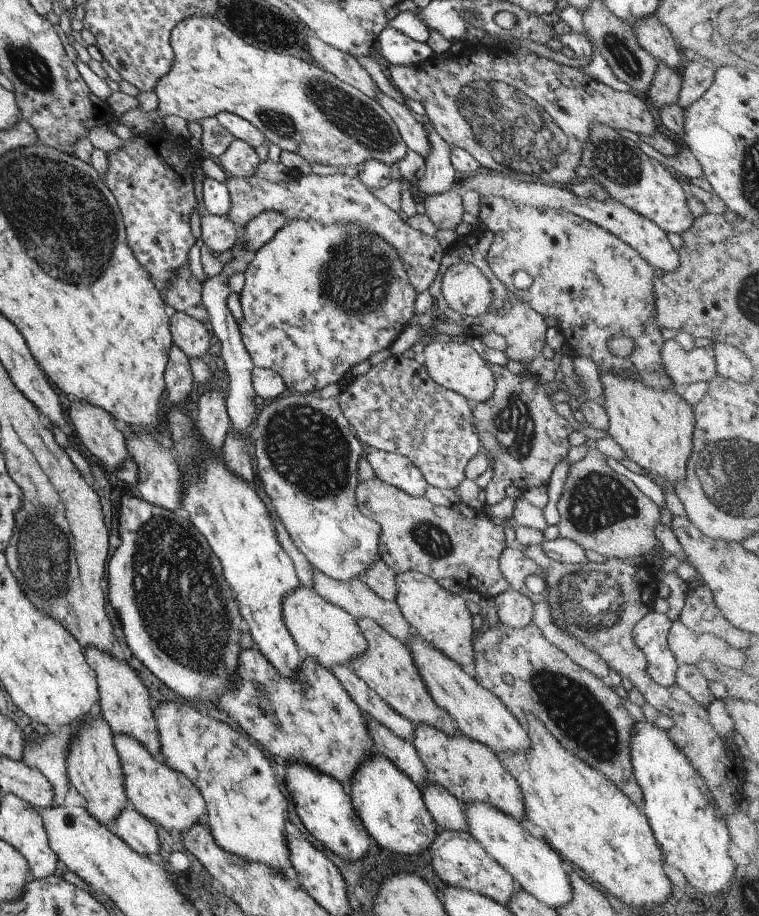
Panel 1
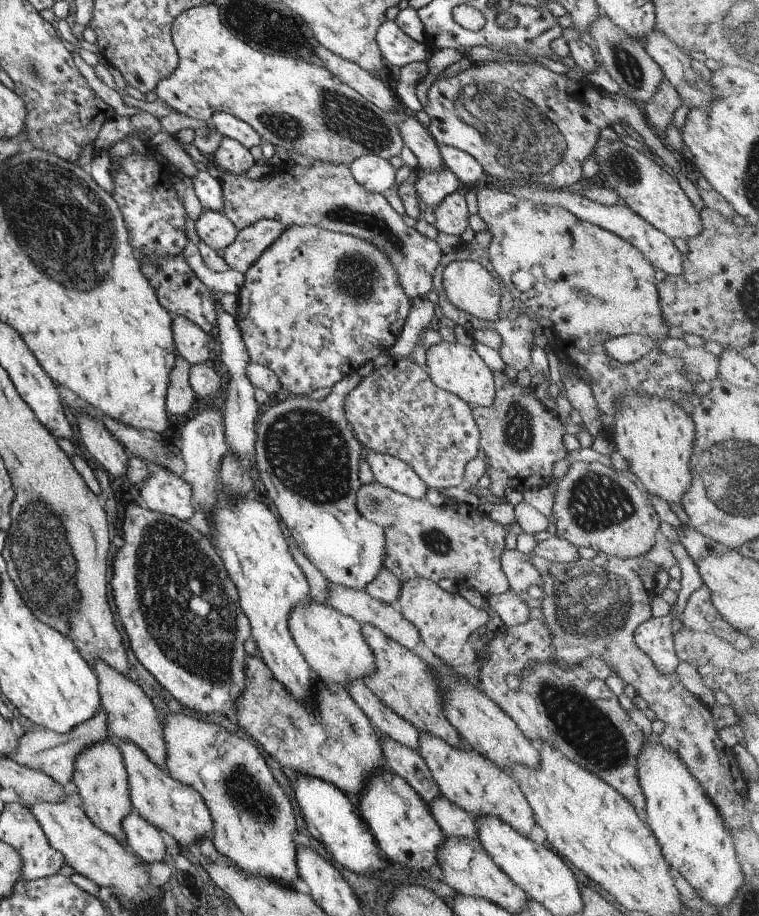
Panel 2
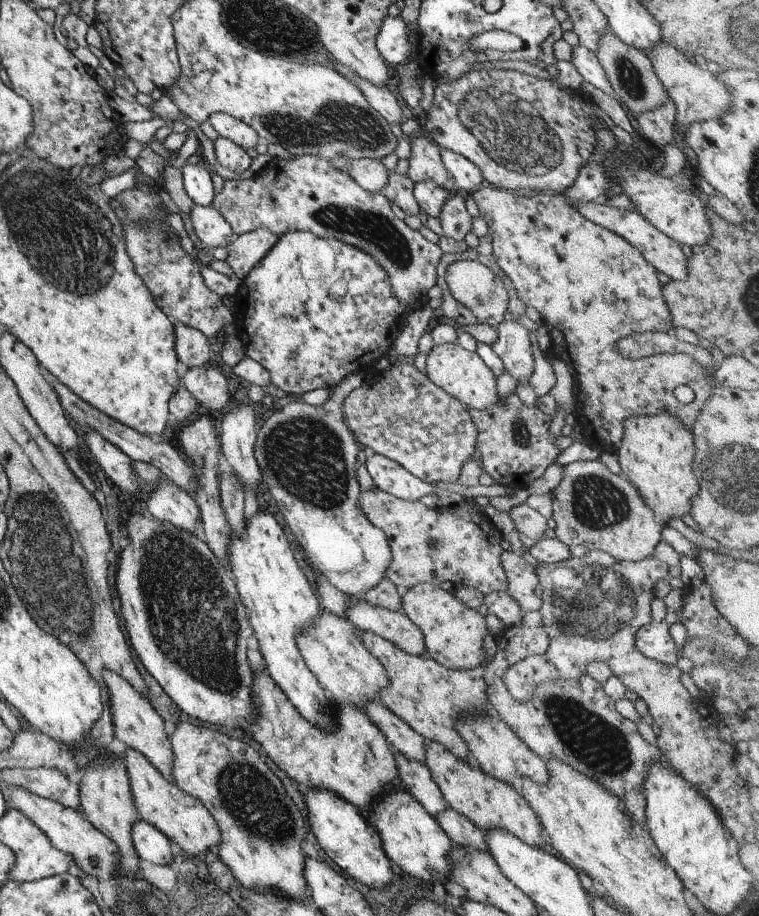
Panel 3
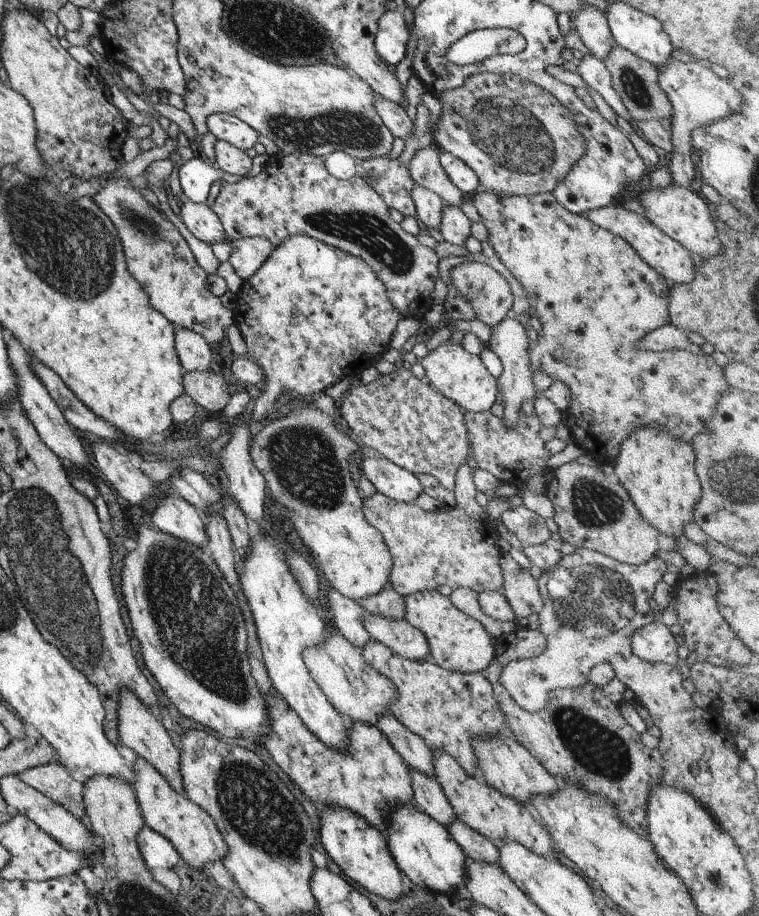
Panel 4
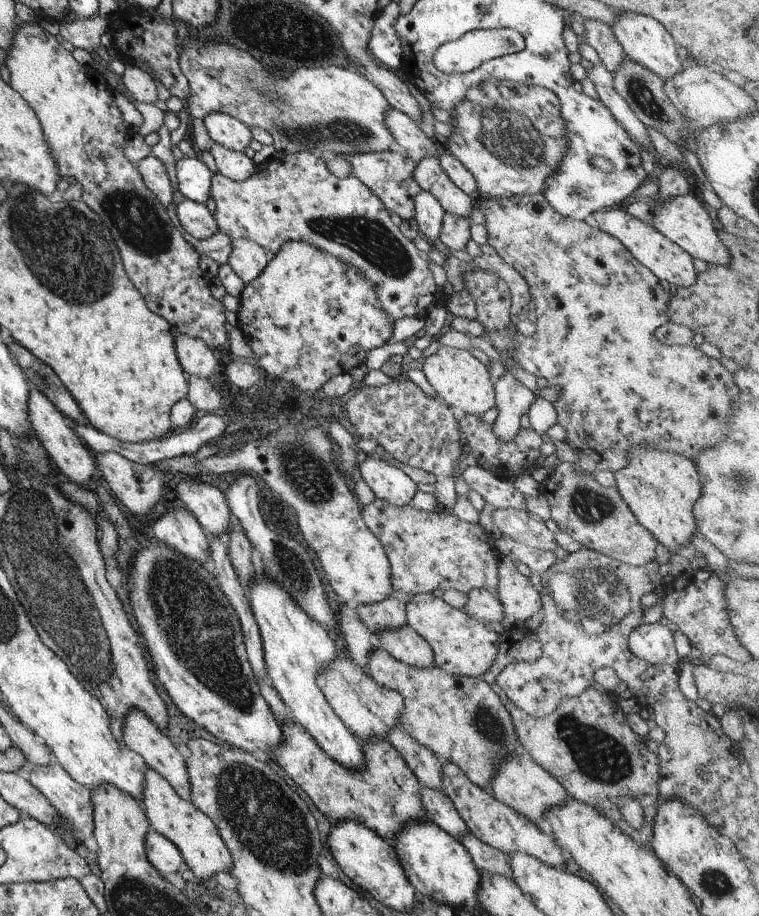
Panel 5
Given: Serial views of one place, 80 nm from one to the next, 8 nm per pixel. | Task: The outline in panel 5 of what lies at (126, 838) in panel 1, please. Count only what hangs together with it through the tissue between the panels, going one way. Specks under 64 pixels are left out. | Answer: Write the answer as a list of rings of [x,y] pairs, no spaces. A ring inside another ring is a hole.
[[[155,831],[145,833],[143,848],[149,864],[160,874],[177,872],[183,861],[175,845]]]

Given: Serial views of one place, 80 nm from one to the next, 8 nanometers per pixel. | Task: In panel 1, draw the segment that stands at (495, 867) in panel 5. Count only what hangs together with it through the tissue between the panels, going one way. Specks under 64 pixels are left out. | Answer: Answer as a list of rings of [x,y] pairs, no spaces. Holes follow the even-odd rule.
[[[431,778],[422,784],[423,804],[434,820],[438,830],[465,831],[466,822],[459,802],[445,787],[439,786]]]

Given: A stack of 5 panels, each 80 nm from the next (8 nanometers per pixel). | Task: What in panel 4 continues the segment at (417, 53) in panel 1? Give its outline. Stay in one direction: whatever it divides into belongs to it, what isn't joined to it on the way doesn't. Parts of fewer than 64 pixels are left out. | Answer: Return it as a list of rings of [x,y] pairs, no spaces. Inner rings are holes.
[[[399,10],[385,11],[378,20],[374,34],[375,52],[385,64],[395,66],[405,55],[407,38],[406,24]]]

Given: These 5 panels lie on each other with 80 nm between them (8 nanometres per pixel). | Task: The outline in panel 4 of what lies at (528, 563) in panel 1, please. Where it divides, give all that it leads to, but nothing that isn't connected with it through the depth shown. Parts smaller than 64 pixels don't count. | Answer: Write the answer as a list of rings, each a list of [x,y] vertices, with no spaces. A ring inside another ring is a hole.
[[[508,553],[501,554],[498,561],[502,570],[501,592],[513,609],[513,622],[530,614],[537,615],[541,610],[542,600],[536,580],[531,577],[529,570],[519,567]]]

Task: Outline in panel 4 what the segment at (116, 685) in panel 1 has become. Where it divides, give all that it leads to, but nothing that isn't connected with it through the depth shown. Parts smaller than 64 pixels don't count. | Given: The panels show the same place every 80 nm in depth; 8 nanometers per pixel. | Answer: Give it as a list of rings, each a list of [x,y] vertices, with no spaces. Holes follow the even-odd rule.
[[[123,688],[119,692],[117,704],[117,734],[119,744],[129,748],[137,757],[143,758],[166,782],[177,792],[183,794],[181,774],[179,774],[179,752],[164,730],[159,717],[150,709],[145,708],[133,692]]]

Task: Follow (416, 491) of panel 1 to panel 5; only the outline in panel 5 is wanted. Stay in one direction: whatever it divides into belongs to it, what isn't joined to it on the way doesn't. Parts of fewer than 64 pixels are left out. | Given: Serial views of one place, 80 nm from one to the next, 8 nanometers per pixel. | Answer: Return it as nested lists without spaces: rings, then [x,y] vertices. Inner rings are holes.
[[[367,456],[358,464],[358,469],[364,483],[373,491],[374,498],[386,500],[390,505],[408,504],[417,491],[411,478],[383,459]]]

